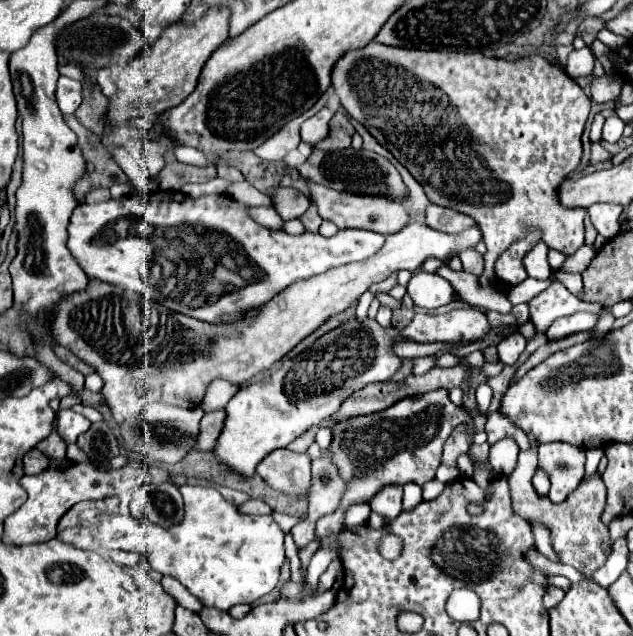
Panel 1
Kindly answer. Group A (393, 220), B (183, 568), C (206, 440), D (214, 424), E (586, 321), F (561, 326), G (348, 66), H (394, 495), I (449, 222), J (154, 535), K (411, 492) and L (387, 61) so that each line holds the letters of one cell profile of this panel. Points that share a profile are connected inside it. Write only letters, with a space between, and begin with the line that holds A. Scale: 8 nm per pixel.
A
B J
C D
E F
G L
H
I
K

